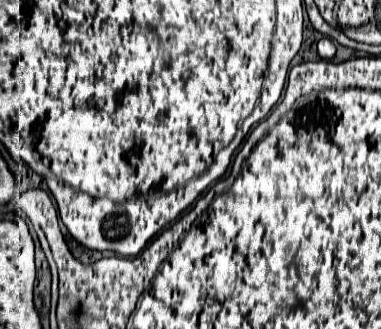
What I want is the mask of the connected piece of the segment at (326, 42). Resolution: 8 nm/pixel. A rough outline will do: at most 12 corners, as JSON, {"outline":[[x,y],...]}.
{"outline":[[329,37],[317,43],[321,59],[333,59],[337,49]]}

